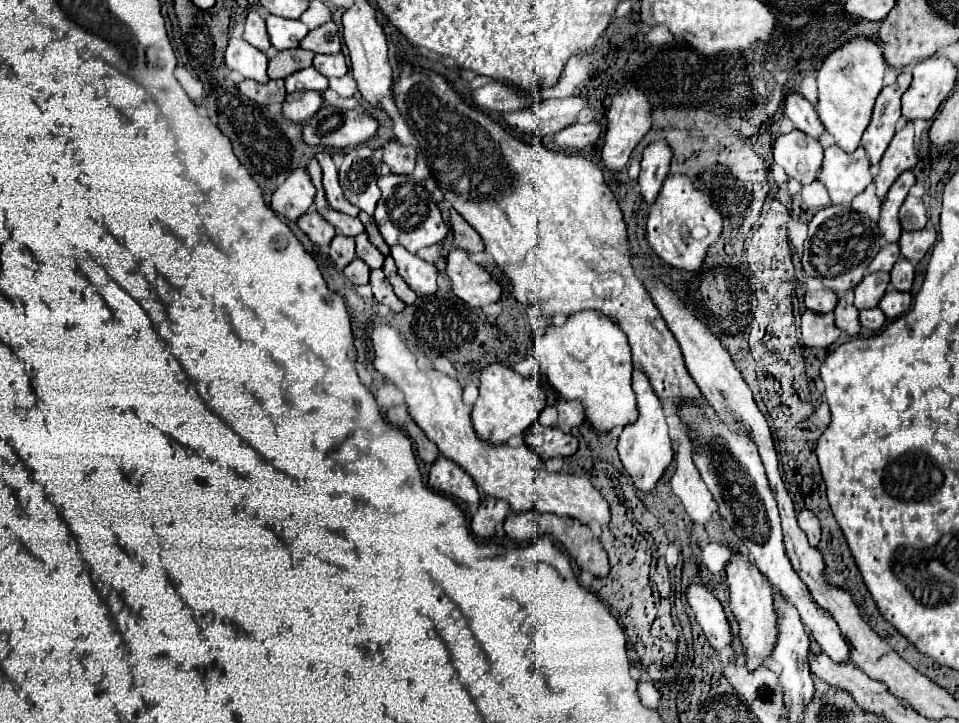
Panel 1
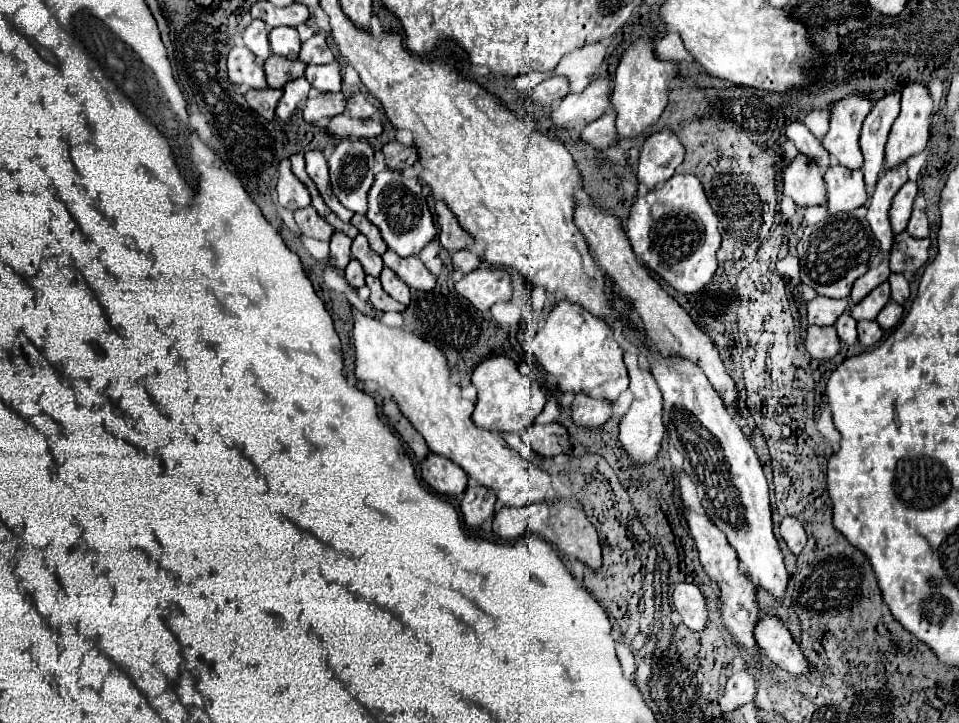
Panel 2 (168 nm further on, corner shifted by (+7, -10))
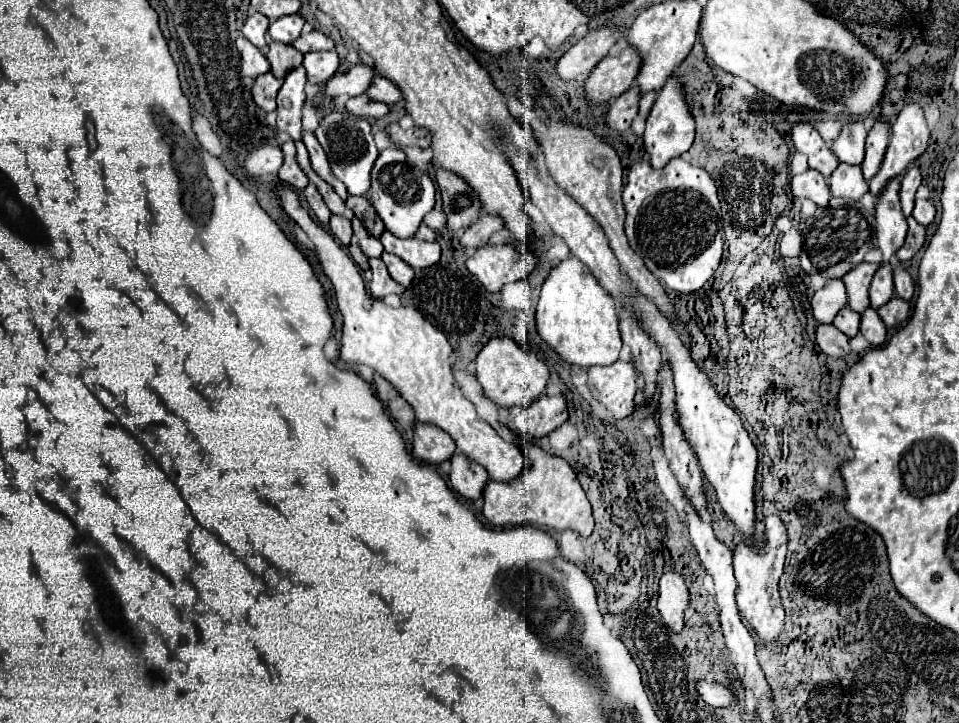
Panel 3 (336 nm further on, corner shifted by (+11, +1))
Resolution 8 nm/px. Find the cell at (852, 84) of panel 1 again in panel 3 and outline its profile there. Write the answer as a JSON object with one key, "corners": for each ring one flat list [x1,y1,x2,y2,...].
{"corners":[[847,122,839,138,831,144,831,150,845,164,861,164,865,156,865,138,867,130,863,122]]}

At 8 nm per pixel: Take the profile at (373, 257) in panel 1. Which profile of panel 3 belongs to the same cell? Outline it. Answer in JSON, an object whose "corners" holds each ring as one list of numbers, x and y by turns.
{"corners":[[353,218,353,234,357,236,359,246,361,246,361,250,363,250,363,254,367,258,379,258,383,254,381,242,375,236,367,234,367,230,365,230,365,226,363,226,363,222,359,218]]}

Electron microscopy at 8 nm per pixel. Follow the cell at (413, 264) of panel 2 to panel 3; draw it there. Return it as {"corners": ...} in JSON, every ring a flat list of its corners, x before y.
{"corners":[[385,230,379,236,385,252,399,256,403,262,411,264,413,268,427,268,433,266,435,262,439,262,441,250,439,250,439,242,425,242,419,240,415,236,411,238,395,238,395,234,391,234,389,230]]}

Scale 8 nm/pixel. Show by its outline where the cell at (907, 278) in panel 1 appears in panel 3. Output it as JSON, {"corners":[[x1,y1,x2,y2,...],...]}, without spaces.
{"corners":[[897,266,895,272,893,272,893,278,895,278,895,292,897,292,897,296,903,298,903,300,911,300,913,294,915,294,915,282,909,276,909,272,903,270,901,266]]}

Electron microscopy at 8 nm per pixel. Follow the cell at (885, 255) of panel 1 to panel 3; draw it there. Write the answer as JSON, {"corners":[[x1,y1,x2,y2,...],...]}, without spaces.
{"corners":[[863,262,863,264,855,266,847,276,843,276,851,310,863,314,867,308,871,308,871,304,869,304,869,284,871,284,871,278,873,278,877,268,879,268,877,264]]}

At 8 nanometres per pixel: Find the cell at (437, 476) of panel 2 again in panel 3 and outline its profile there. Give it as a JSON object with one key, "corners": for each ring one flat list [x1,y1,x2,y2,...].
{"corners":[[415,422,413,434,413,456,427,464,441,464,455,452,455,442,445,430,435,424]]}

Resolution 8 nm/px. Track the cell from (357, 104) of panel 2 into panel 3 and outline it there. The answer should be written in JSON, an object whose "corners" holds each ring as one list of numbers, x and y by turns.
{"corners":[[377,74,373,84,369,86,367,96,377,100,377,102,385,102,385,104,395,104,395,102,399,102,403,98,401,90,395,88,395,84,389,78,381,78,381,74]]}

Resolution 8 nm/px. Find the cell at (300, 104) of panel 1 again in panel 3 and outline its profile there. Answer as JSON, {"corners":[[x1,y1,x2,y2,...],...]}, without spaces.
{"corners":[[357,64,355,68,347,68,343,72,337,72,327,84,325,84,325,94,331,98,337,98,341,94,349,96,359,96,367,90,371,84,371,78,375,76,375,68,367,64]]}

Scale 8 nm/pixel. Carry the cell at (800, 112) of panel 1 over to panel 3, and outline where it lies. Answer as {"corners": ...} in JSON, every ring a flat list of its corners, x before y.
{"corners":[[805,122,795,124,791,136,797,152,809,158,809,168,819,170,823,176,831,176,835,166,839,166,839,158,831,154,831,148,823,142,819,132,811,124,805,124]]}

